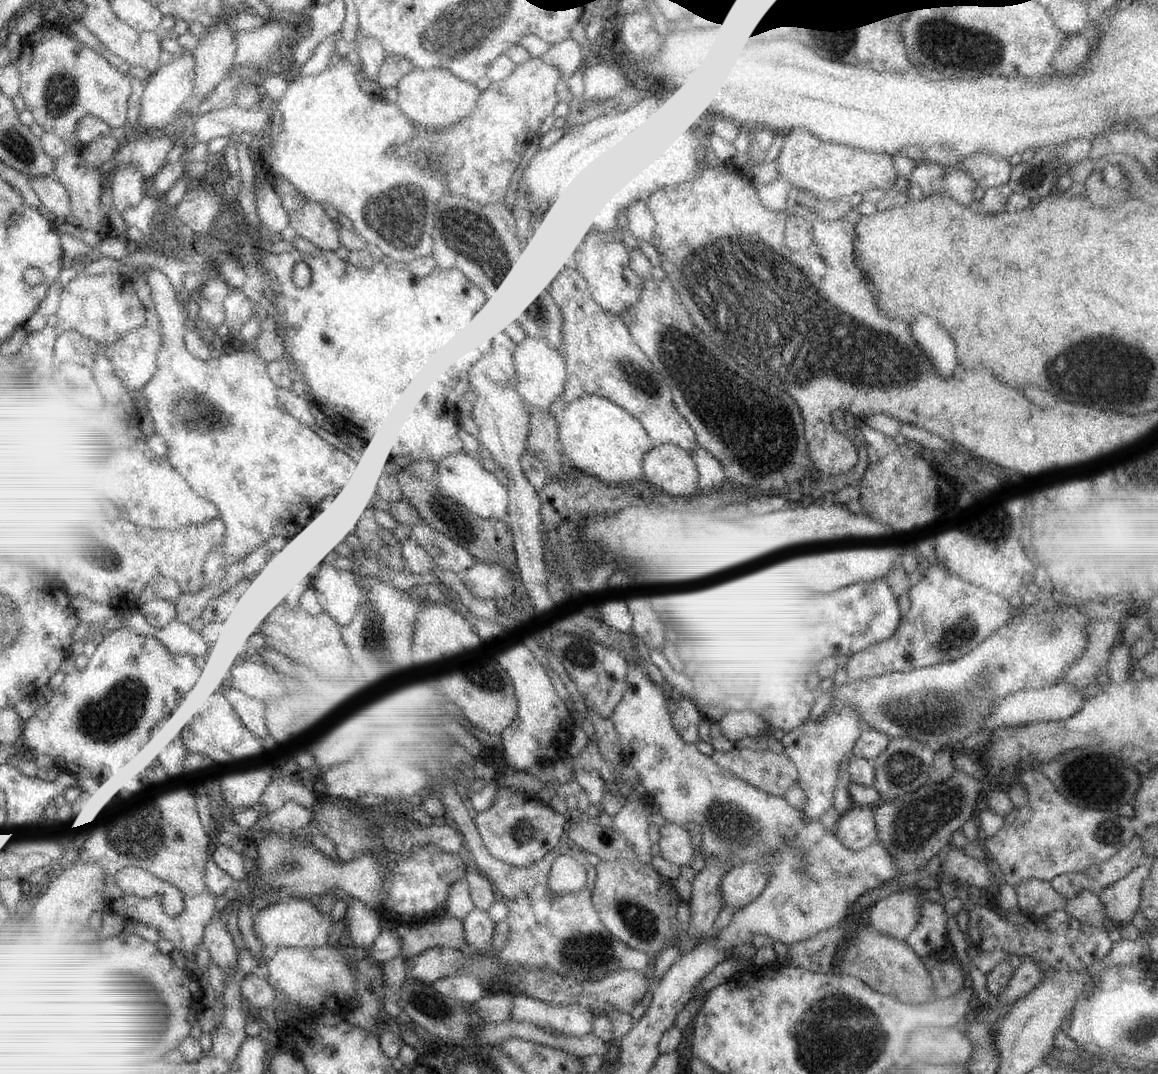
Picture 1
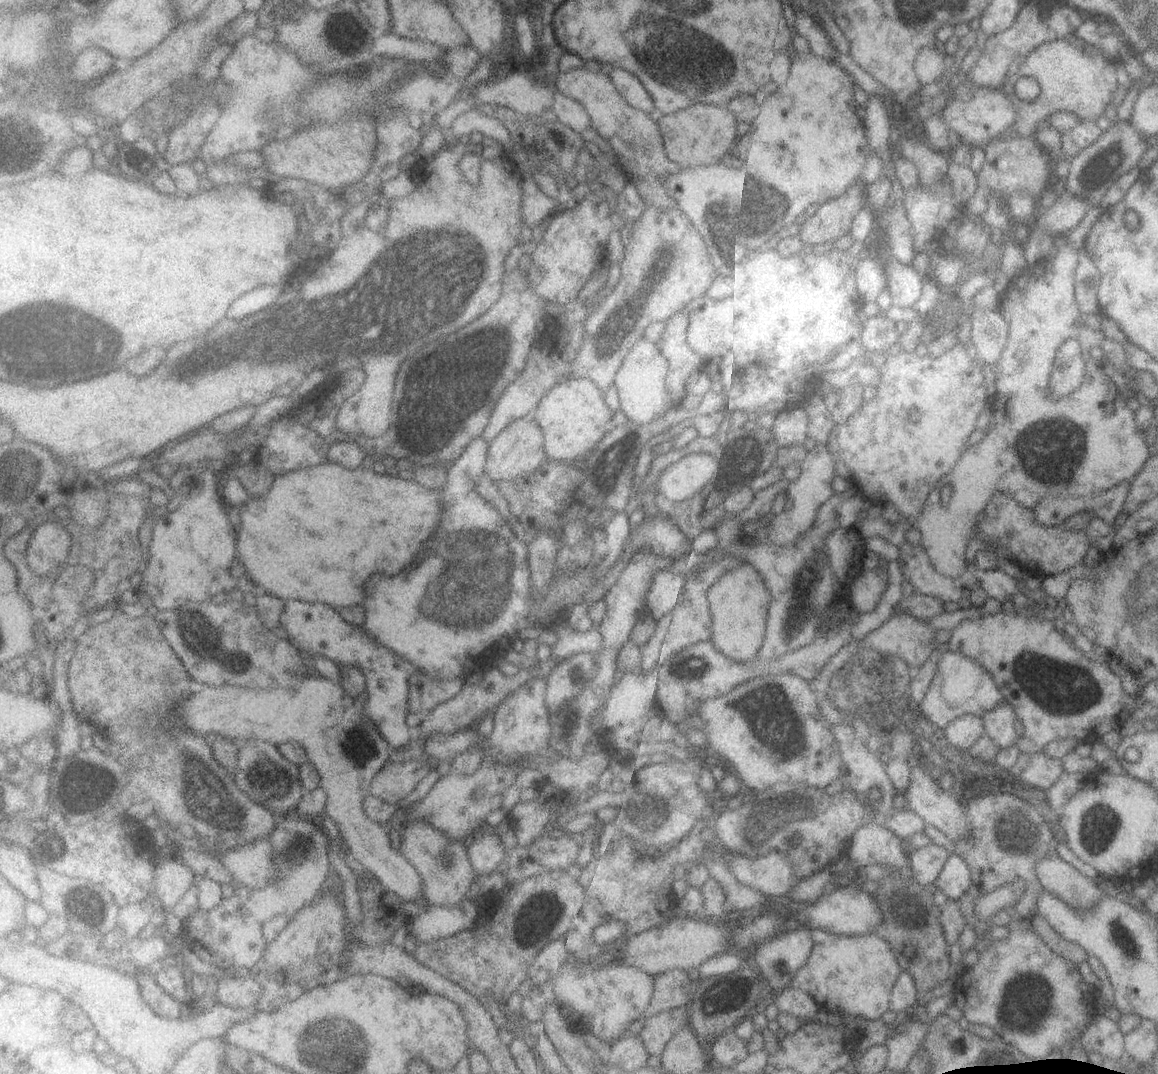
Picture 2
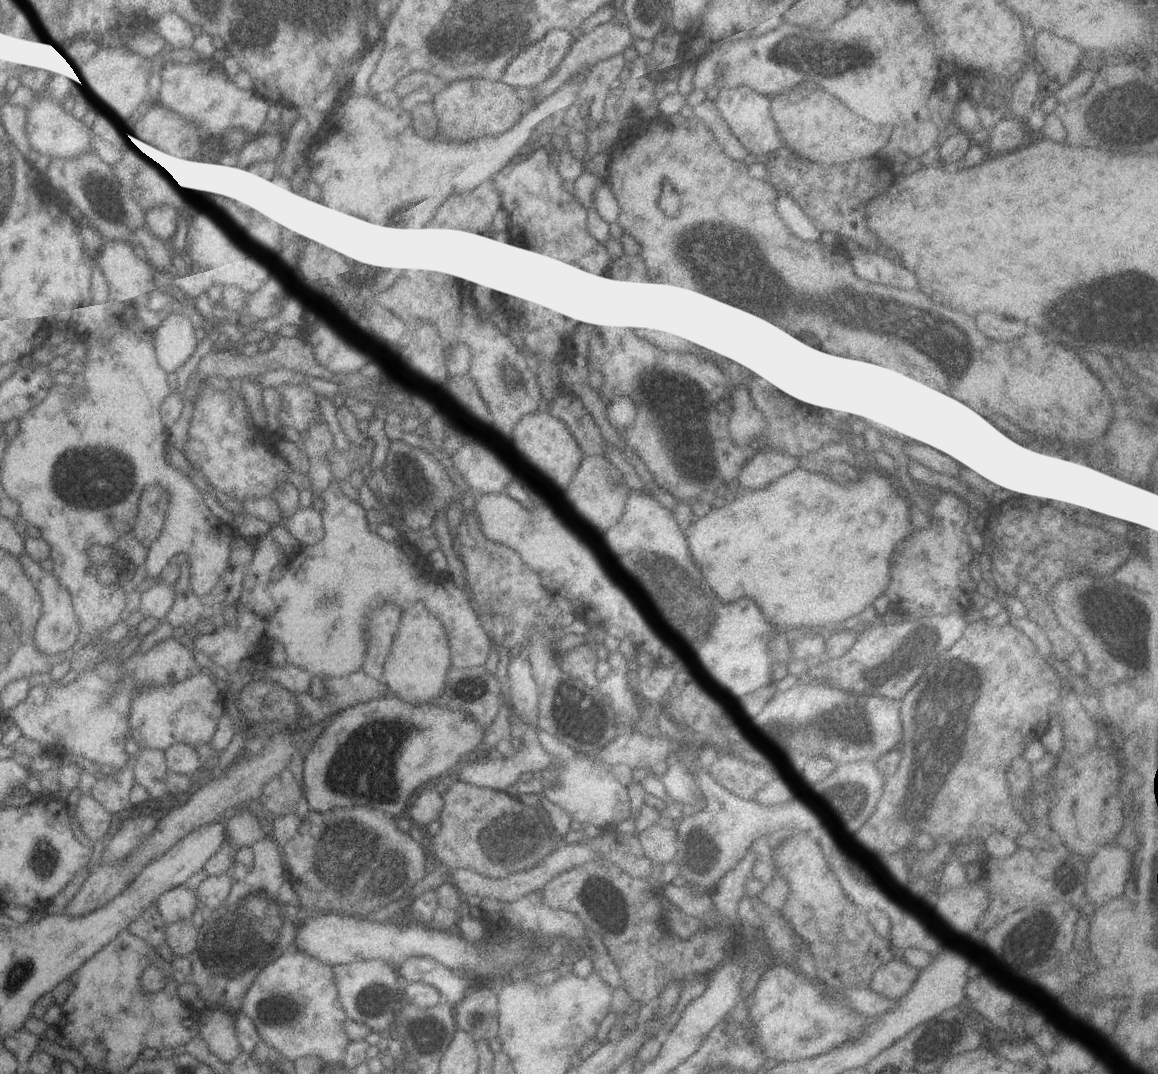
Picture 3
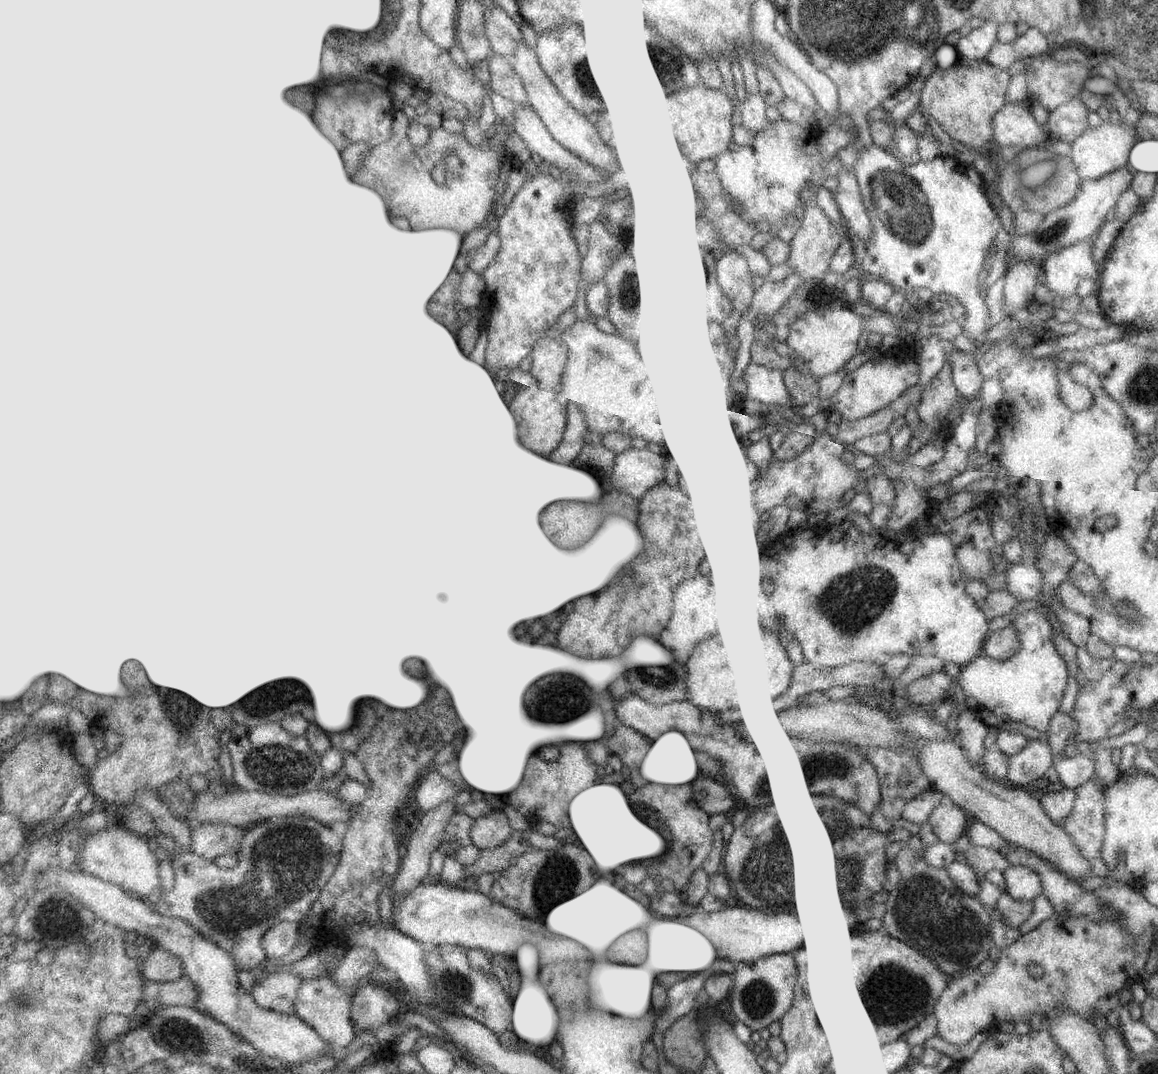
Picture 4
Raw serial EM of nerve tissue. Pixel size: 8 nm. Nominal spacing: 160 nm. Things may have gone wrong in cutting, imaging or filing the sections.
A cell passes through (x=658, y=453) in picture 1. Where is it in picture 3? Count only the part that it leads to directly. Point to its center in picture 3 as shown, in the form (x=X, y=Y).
(x=594, y=497)

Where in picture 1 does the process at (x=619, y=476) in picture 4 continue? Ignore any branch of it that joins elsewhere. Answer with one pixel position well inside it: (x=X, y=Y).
(x=460, y=477)

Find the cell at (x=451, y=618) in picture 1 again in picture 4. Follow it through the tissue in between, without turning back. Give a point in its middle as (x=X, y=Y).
(x=724, y=675)

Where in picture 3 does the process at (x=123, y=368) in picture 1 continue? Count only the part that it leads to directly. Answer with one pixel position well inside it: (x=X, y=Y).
(x=175, y=340)

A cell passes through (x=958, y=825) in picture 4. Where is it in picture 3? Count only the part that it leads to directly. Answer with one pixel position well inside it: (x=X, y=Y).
(x=244, y=829)

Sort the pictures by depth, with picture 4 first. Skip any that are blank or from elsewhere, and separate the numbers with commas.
4, 3, 2, 1

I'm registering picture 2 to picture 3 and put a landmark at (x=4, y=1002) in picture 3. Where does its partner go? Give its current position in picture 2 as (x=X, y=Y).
(x=1137, y=971)

